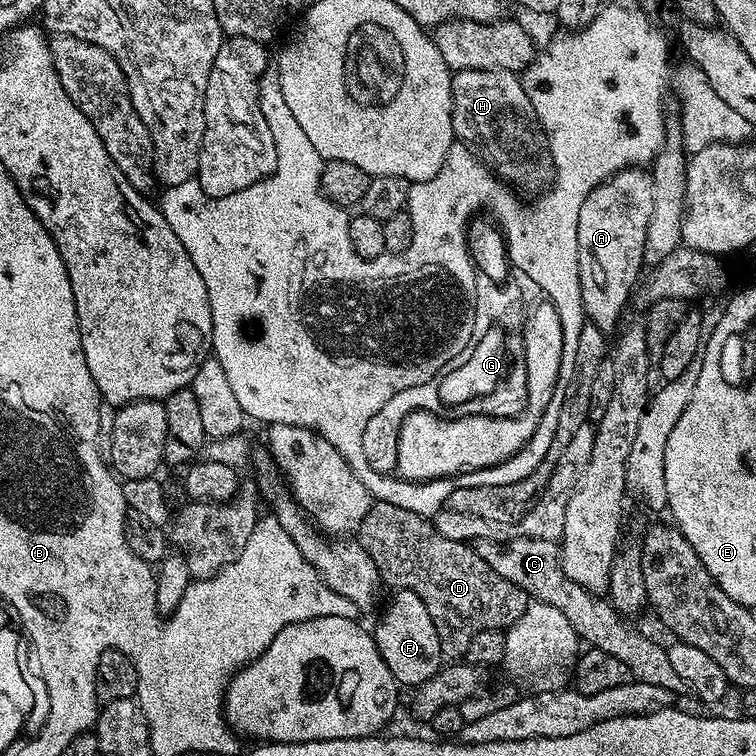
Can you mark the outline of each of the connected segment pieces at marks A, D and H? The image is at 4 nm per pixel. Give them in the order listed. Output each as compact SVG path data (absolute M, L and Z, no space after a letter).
M640 166L626 167L615 172L610 179L603 180L598 187L590 190L590 194L586 194L582 210L578 210L578 274L584 315L605 334L617 331L620 314L632 291L635 288L637 291L638 281L646 268L646 230L653 214L652 178Z
M373 503L371 510L359 521L359 528L358 543L366 550L366 554L370 554L374 566L378 566L381 581L387 587L389 584L389 589L405 588L422 598L430 618L433 619L445 657L463 657L470 638L474 638L474 634L482 630L504 630L518 622L530 602L530 597L518 586L514 586L514 582L506 582L502 574L494 574L494 570L490 570L490 566L486 566L482 558L478 558L471 543L463 544L450 538L442 538L442 534L438 534L438 530L432 525L431 519L414 514L410 510L402 510L402 506Z
M471 66L453 71L452 135L459 143L467 144L505 185L512 186L516 176L524 180L524 188L531 194L543 193L551 185L554 173L548 139L540 119L536 117L536 105L532 103L532 97L524 89L524 81L517 73L505 68Z

